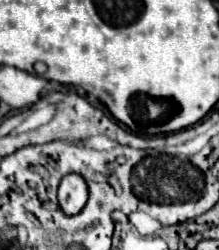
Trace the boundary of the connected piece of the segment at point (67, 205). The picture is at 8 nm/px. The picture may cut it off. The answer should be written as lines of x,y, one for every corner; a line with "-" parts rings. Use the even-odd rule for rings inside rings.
70,173
62,179
60,189
58,189
58,203
64,215
76,215
84,209
88,201
88,187
84,179
76,173

